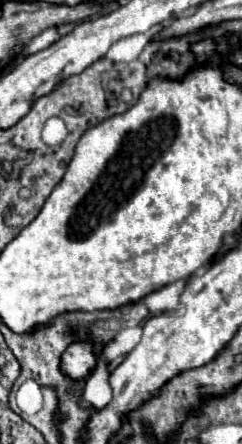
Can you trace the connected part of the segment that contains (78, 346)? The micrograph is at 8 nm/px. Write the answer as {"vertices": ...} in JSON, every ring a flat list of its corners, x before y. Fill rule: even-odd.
{"vertices":[[74,343,62,355,62,371,74,381,84,381,96,369,100,355,94,353,90,343]]}

